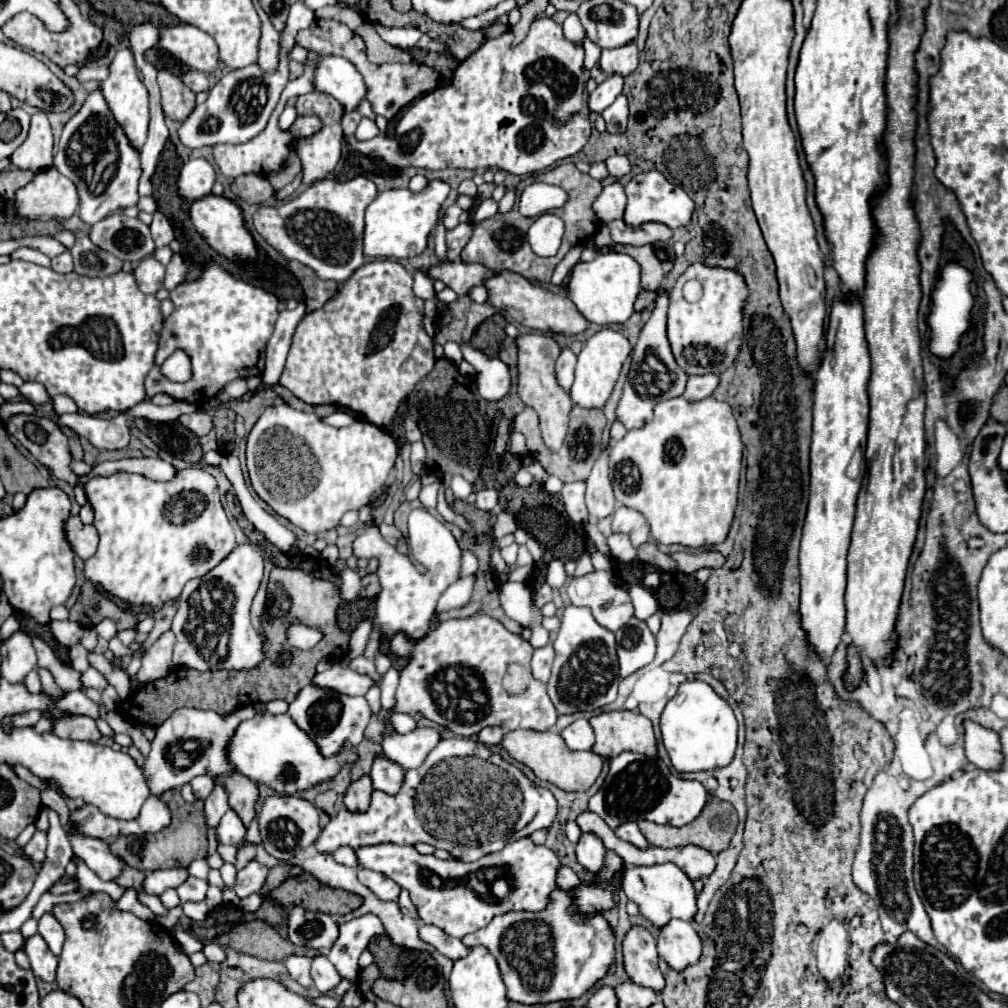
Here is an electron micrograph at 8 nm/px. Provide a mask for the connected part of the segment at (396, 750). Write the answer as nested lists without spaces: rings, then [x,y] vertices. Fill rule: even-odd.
[[[391,716],[383,718],[383,752],[403,768],[419,768],[439,740],[441,732],[437,728],[415,728],[409,734],[399,734],[391,724]]]

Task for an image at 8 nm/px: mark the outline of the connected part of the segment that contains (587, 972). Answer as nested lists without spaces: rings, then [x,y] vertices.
[[[561,890],[553,894],[545,910],[495,916],[485,928],[467,934],[463,944],[469,948],[489,948],[507,986],[507,998],[521,1004],[579,998],[607,974],[615,960],[615,936],[607,920],[601,914],[581,918],[573,910],[573,900]]]

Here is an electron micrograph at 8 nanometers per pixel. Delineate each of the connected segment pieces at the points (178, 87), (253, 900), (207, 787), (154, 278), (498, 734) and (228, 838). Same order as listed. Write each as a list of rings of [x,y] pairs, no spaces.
[[[159,70],[157,82],[161,88],[161,106],[165,116],[183,122],[195,106],[195,94],[181,82],[181,78],[167,70]]]
[[[255,892],[255,894],[249,894],[247,898],[243,898],[239,906],[241,906],[245,912],[255,912],[255,910],[261,906],[261,900],[263,900],[263,896]]]
[[[197,776],[197,778],[193,778],[191,780],[191,786],[193,786],[193,792],[195,792],[195,796],[199,798],[199,800],[205,800],[211,792],[213,792],[213,788],[215,788],[215,780],[211,778],[211,776]]]
[[[149,256],[145,260],[139,262],[139,266],[133,270],[135,274],[135,280],[137,280],[137,286],[141,292],[145,294],[155,294],[161,286],[163,286],[163,278],[165,278],[165,266]]]
[[[489,726],[479,732],[479,740],[487,746],[493,746],[493,744],[501,744],[503,734],[505,734],[505,730],[501,726]]]
[[[229,810],[217,826],[217,838],[221,844],[237,844],[239,840],[245,838],[245,834],[247,828],[235,810]]]

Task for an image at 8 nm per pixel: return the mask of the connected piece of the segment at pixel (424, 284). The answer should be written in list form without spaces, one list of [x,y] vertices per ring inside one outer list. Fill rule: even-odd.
[[[417,270],[415,272],[415,284],[413,284],[413,290],[419,298],[423,300],[437,300],[437,294],[433,292],[433,280],[427,278],[423,274],[423,270]]]

